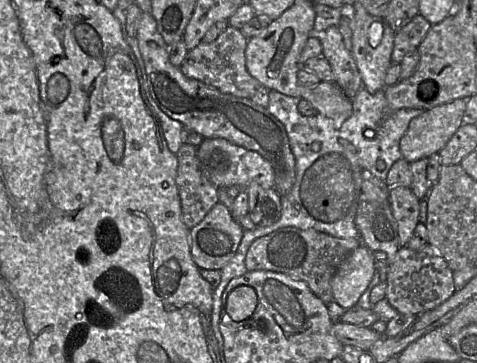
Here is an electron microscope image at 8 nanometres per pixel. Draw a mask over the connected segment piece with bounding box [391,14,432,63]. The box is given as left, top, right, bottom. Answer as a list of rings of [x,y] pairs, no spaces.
[[[417,14],[405,27],[395,34],[391,60],[401,63],[404,57],[418,46],[431,28],[431,23]]]

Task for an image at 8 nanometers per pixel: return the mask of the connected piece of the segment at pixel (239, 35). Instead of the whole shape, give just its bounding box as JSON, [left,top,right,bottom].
[179,25,264,98]

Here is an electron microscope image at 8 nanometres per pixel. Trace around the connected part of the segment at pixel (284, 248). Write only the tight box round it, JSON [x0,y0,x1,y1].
[245,227,359,304]

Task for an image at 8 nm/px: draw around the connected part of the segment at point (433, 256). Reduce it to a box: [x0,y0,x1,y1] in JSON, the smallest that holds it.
[386,245,455,315]

